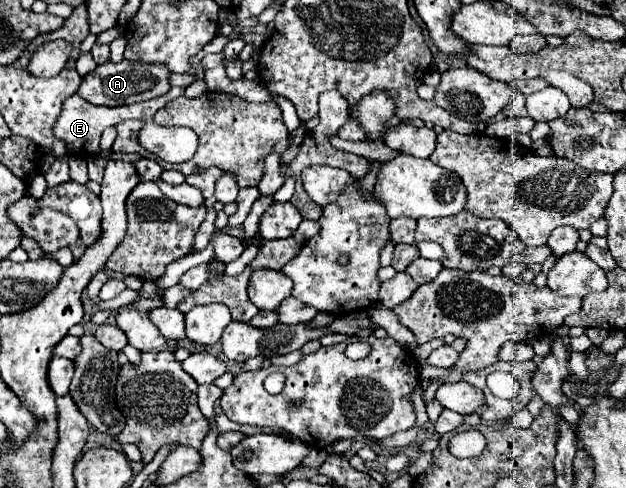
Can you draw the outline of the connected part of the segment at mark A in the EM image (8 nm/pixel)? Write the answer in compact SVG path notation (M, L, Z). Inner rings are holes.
M120 61L120 63L104 63L98 65L92 73L82 77L78 87L78 95L92 105L130 105L138 101L150 101L170 91L170 69L162 63L136 63L136 61Z

